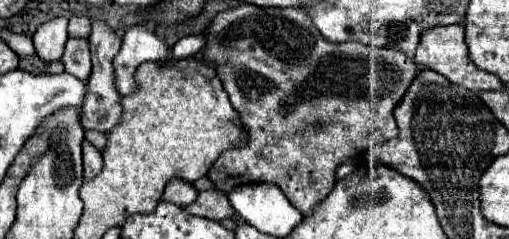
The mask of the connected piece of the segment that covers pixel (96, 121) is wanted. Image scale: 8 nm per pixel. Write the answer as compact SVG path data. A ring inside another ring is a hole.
M95 20L91 36L89 36L89 44L91 44L93 70L91 70L91 76L87 80L89 94L85 94L85 106L81 108L81 126L85 132L97 130L97 132L109 134L109 130L113 130L113 126L117 126L117 122L121 120L121 94L117 90L115 74L113 74L113 58L119 52L121 36L115 30L111 30L105 22Z

